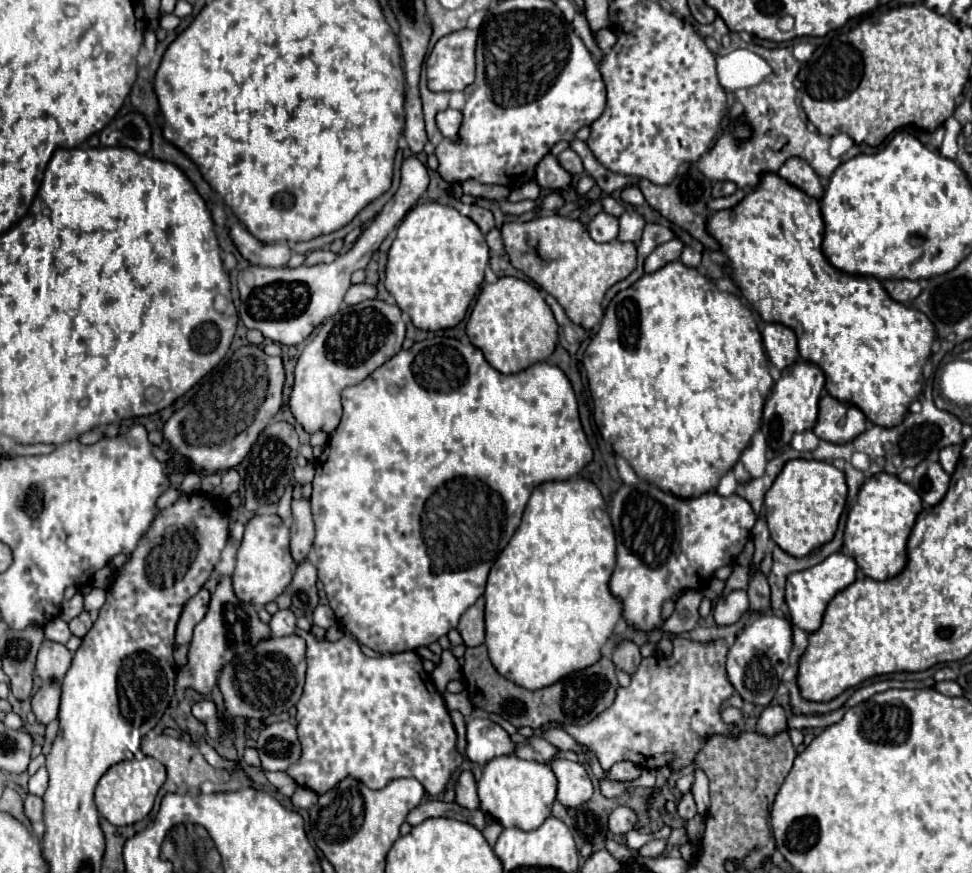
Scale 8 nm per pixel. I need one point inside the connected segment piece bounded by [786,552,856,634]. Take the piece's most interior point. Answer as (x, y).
(807, 593)

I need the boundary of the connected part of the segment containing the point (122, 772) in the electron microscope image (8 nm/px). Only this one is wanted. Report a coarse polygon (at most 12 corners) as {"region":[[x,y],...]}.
{"region":[[150,758],[114,764],[96,808],[114,826],[146,818],[166,782]]}

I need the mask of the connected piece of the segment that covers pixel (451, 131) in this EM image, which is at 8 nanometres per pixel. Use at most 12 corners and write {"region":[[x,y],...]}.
{"region":[[438,112],[436,124],[446,138],[456,140],[462,112]]}

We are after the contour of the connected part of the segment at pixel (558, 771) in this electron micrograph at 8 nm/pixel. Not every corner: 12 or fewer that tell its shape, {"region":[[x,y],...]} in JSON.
{"region":[[554,760],[556,800],[578,808],[592,798],[582,762]]}

